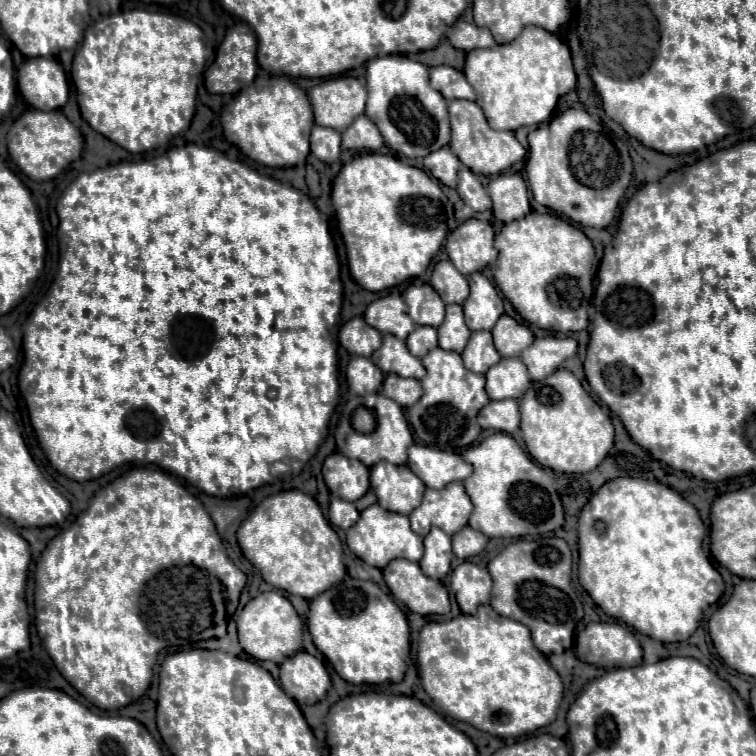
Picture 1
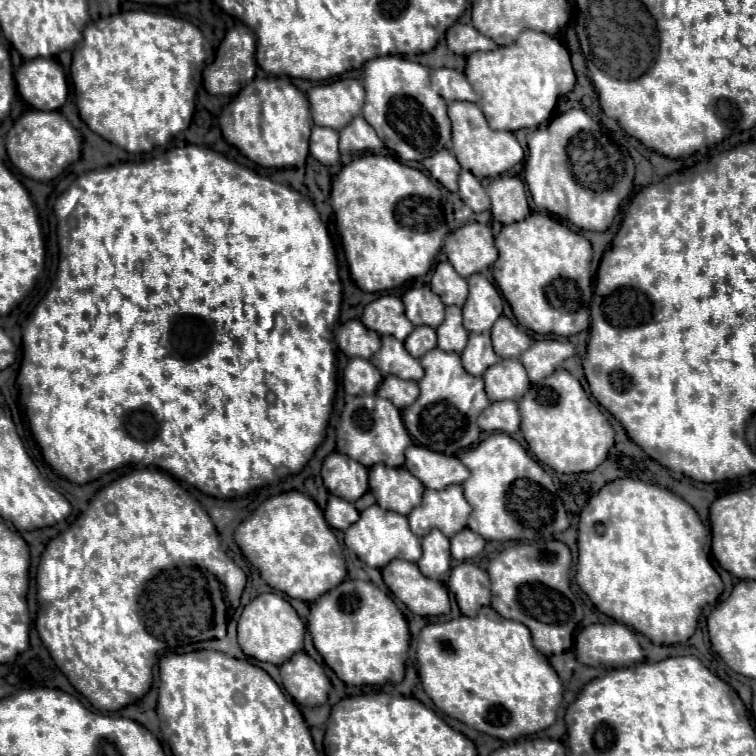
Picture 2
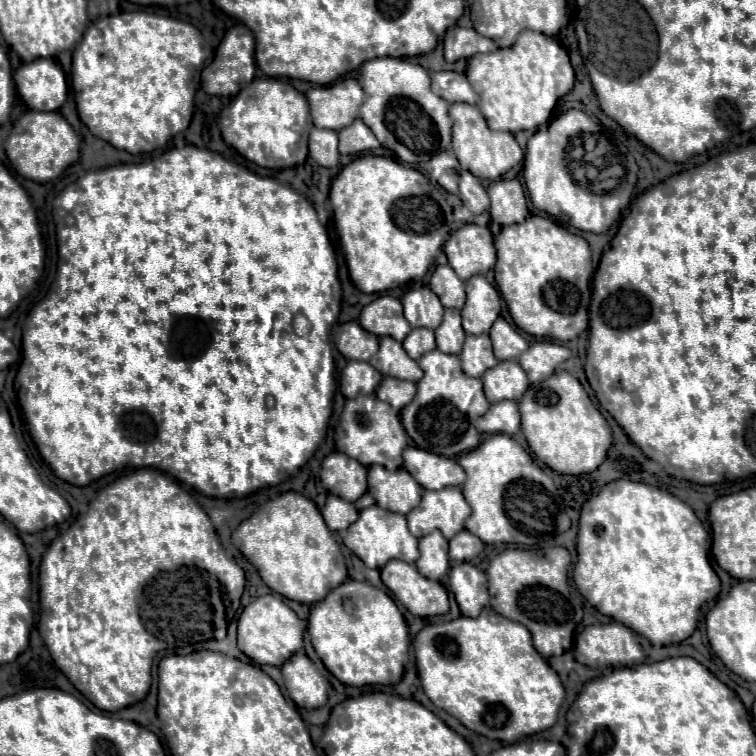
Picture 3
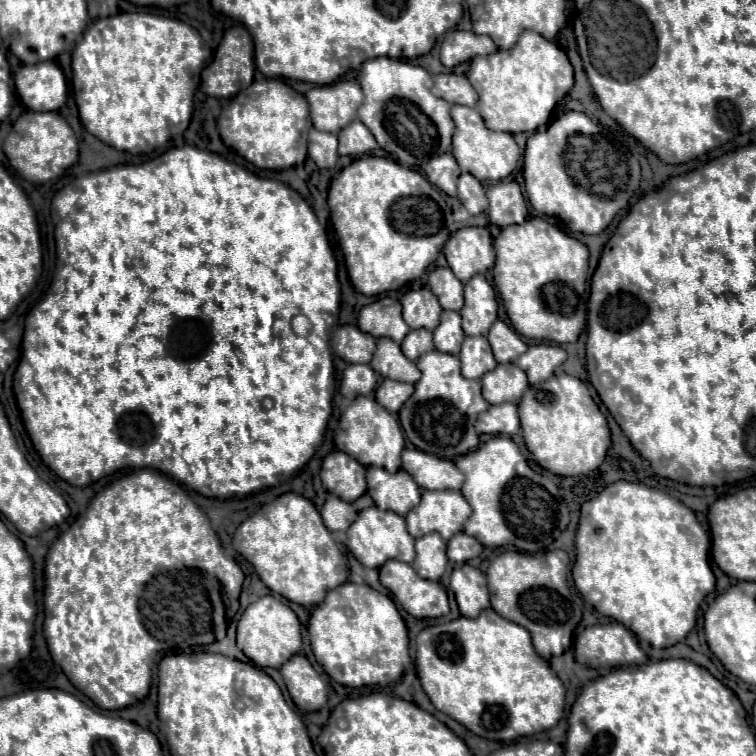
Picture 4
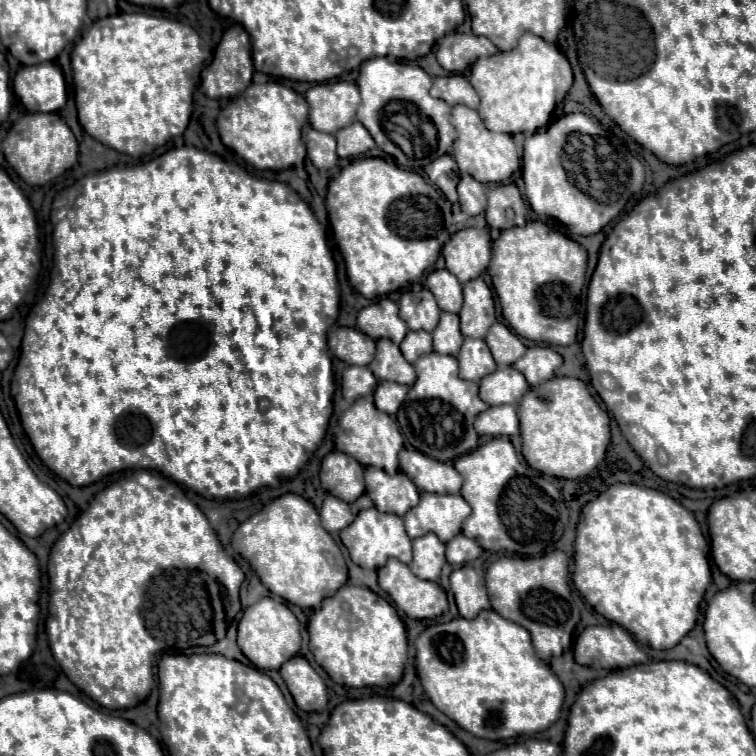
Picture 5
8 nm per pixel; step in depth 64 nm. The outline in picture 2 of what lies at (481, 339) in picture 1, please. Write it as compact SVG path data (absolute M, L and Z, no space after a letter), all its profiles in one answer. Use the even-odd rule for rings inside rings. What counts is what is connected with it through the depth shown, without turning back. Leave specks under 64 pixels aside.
M470 334L468 344L462 352L462 366L472 376L482 376L492 364L498 362L498 356L492 350L490 334Z

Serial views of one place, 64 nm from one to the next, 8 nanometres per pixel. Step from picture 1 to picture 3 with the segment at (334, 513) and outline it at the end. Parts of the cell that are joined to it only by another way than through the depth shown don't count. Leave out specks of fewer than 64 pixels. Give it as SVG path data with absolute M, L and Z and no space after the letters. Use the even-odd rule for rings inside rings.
M330 494L326 506L322 508L322 516L330 530L346 530L352 522L358 520L358 510L354 508L352 502L340 500L338 496Z

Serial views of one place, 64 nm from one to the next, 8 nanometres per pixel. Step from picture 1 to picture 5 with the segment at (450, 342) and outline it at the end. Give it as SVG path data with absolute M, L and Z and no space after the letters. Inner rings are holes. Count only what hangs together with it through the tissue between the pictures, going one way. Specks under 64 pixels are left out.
M442 312L440 324L432 332L432 336L434 336L434 350L436 352L448 354L448 356L458 356L460 344L464 340L464 336L460 332L460 318L458 318L458 314Z

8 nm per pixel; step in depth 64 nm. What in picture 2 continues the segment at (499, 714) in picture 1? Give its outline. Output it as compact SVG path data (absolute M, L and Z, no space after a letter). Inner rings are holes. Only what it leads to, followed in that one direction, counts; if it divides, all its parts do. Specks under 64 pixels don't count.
M484 606L474 618L460 616L450 622L424 626L418 636L416 660L424 692L432 698L436 708L478 732L498 740L516 740L540 732L556 720L556 710L562 702L562 682L558 674L546 656L532 646L530 630L520 622L502 618L490 606Z

